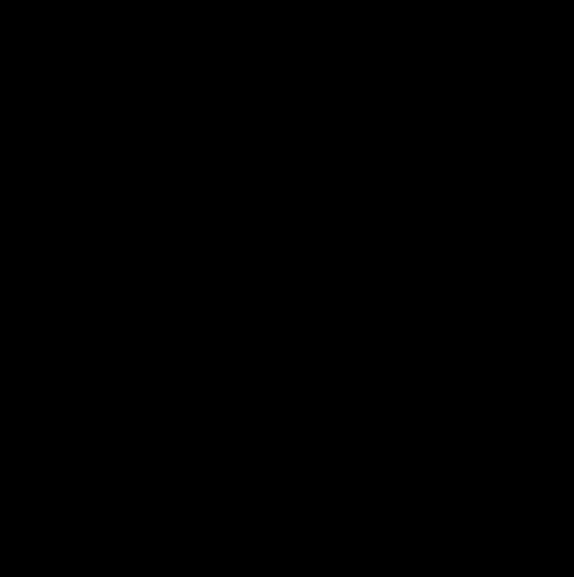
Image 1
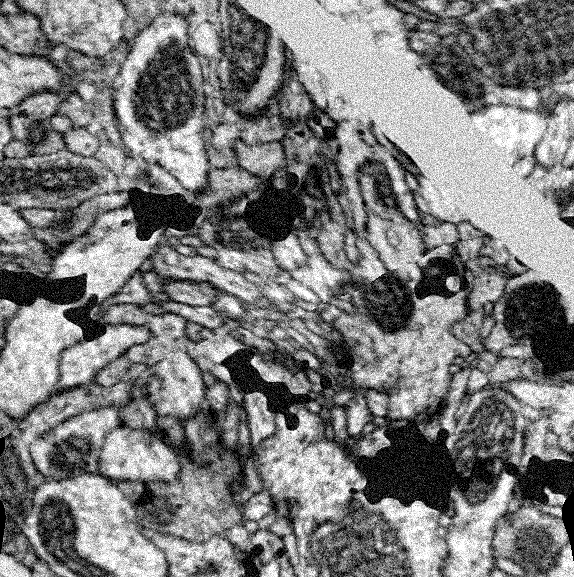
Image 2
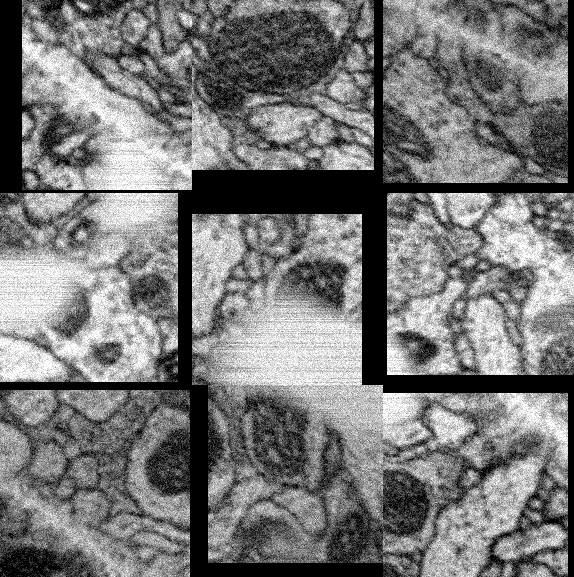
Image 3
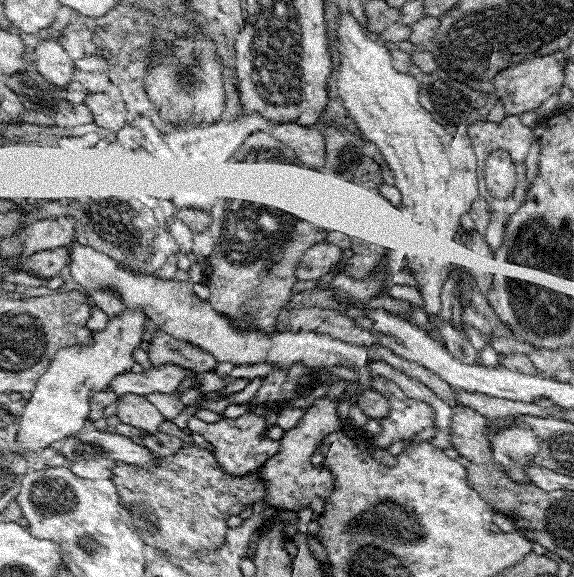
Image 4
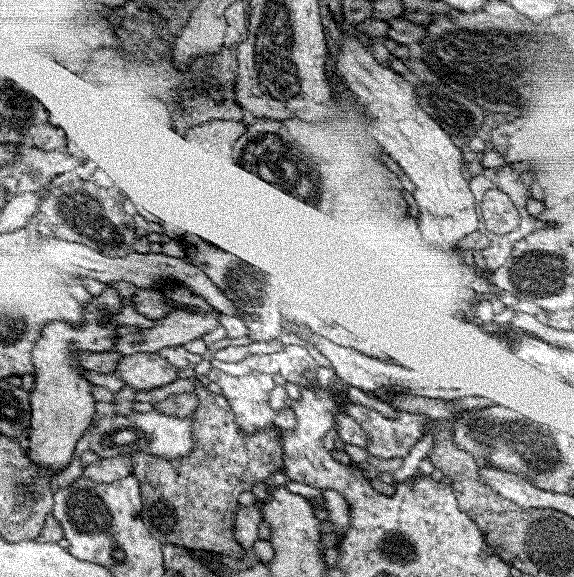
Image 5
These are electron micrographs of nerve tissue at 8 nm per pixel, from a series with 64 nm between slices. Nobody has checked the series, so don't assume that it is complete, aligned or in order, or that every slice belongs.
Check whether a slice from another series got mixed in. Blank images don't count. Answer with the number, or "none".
none

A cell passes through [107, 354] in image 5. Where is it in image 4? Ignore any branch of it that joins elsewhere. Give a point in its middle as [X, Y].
[101, 400]

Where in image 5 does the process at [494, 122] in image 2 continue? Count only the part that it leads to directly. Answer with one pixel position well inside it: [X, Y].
[524, 140]

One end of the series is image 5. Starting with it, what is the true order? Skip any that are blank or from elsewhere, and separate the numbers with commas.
5, 4, 3, 2

